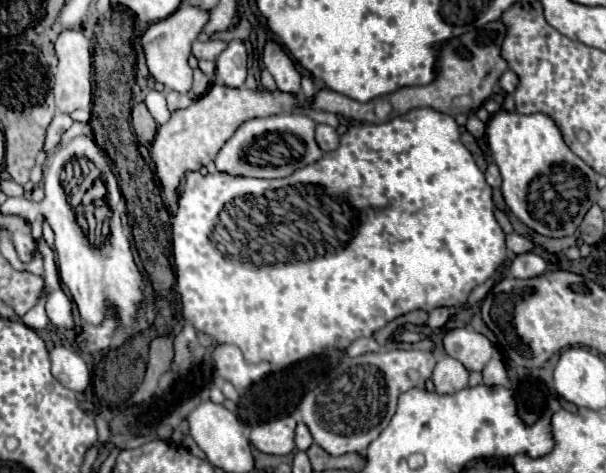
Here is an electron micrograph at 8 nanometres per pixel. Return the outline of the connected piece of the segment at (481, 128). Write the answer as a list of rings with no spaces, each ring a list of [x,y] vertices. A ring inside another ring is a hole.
[[[470,114],[468,122],[466,122],[466,130],[468,130],[476,140],[478,140],[478,138],[484,136],[484,132],[486,132],[486,124],[480,122],[480,120],[476,118],[476,114]]]

